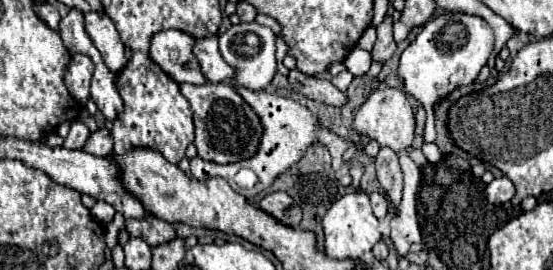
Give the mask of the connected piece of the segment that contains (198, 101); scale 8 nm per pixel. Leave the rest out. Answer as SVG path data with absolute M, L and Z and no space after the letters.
M209 83L203 85L179 85L181 95L191 103L193 123L195 123L195 147L201 159L215 163L233 163L251 157L257 151L261 139L259 117L245 105L233 85L229 83Z

